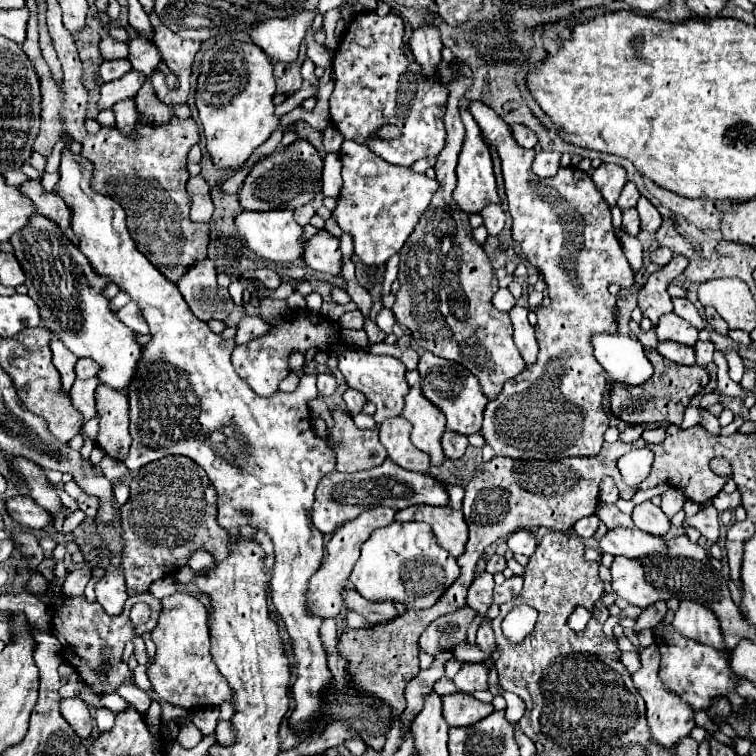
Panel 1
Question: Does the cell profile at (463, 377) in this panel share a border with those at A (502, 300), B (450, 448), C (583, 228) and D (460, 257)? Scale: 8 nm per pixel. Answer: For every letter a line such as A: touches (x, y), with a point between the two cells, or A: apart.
A: apart
B: touches (456, 433)
C: touches (483, 415)
D: touches (462, 366)

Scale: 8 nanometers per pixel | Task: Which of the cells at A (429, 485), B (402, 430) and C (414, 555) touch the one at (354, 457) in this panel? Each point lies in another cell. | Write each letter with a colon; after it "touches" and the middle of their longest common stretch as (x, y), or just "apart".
A: touches (361, 470)
B: touches (381, 443)
C: apart

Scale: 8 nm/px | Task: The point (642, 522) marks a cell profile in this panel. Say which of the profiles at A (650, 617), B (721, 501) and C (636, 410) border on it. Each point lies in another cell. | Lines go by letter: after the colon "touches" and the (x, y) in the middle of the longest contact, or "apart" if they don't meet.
A: apart
B: apart
C: apart

